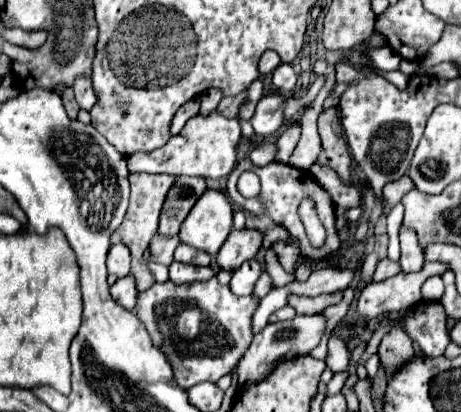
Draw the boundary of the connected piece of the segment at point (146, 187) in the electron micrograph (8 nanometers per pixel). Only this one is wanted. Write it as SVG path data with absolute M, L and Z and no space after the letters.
M131 174L129 176L129 182L131 182L131 204L129 204L129 210L125 214L125 220L123 224L111 234L111 244L117 244L117 242L123 242L129 246L131 250L131 276L135 278L135 286L137 286L137 292L145 292L149 290L153 284L155 284L155 278L147 266L147 262L143 260L143 252L147 250L149 242L153 240L155 232L157 232L157 222L159 222L159 212L161 212L161 206L163 206L163 200L173 184L173 176L167 176L167 174Z

